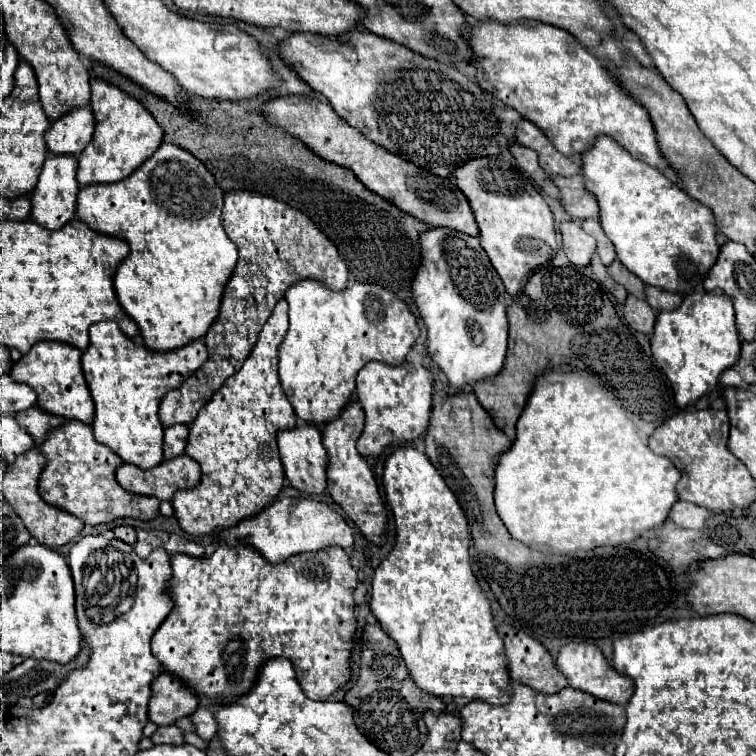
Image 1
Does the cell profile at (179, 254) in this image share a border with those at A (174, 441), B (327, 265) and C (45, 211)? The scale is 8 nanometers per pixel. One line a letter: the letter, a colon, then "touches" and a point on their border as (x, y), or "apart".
A: apart
B: touches (234, 266)
C: touches (75, 201)

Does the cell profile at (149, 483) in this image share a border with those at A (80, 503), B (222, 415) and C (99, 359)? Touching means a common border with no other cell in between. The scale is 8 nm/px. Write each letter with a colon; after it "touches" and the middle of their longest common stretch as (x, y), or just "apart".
A: touches (131, 491)
B: touches (198, 480)
C: touches (141, 467)

